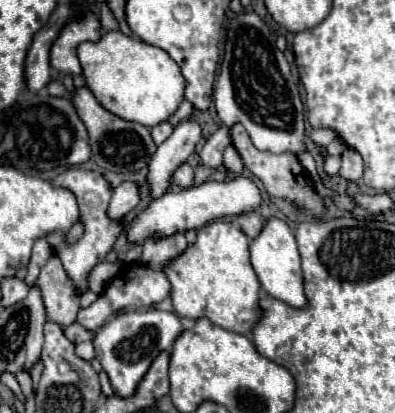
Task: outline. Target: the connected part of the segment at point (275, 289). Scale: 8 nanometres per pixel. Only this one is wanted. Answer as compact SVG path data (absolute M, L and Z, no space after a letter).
M270 217L264 221L260 235L256 239L252 239L252 243L250 243L250 257L252 257L252 267L260 279L262 291L266 295L280 299L292 307L304 307L306 305L296 239L294 239L290 227L282 219Z

